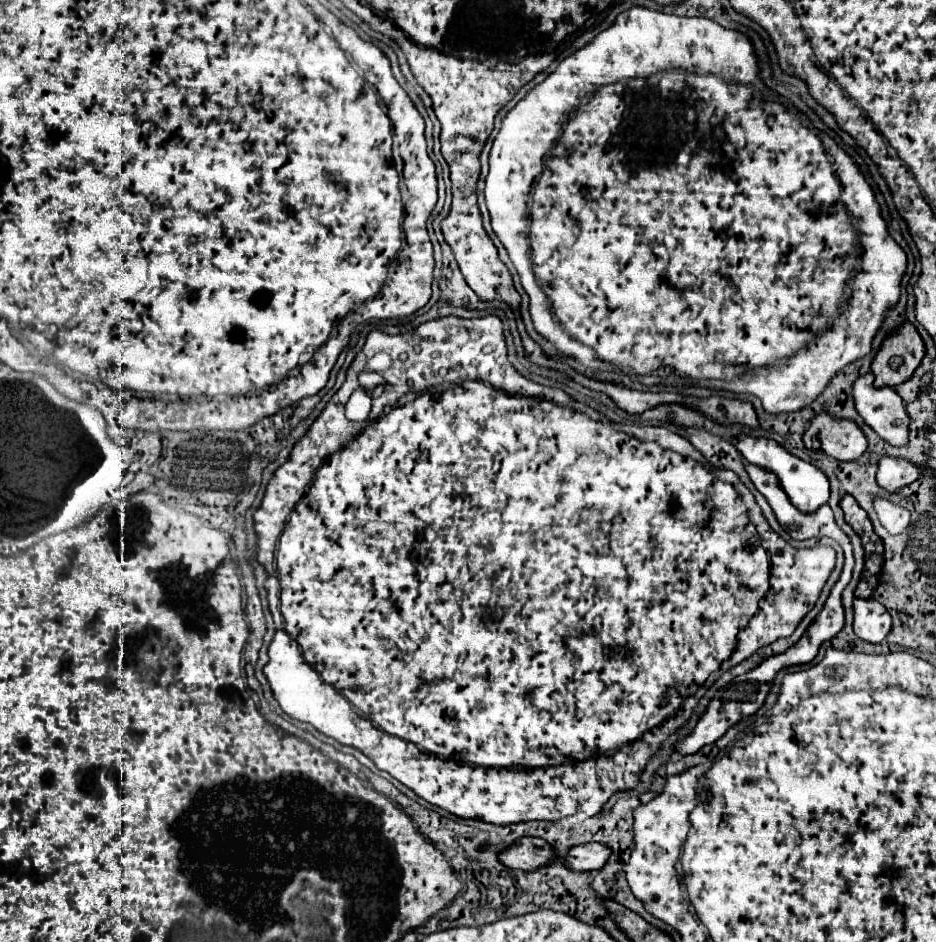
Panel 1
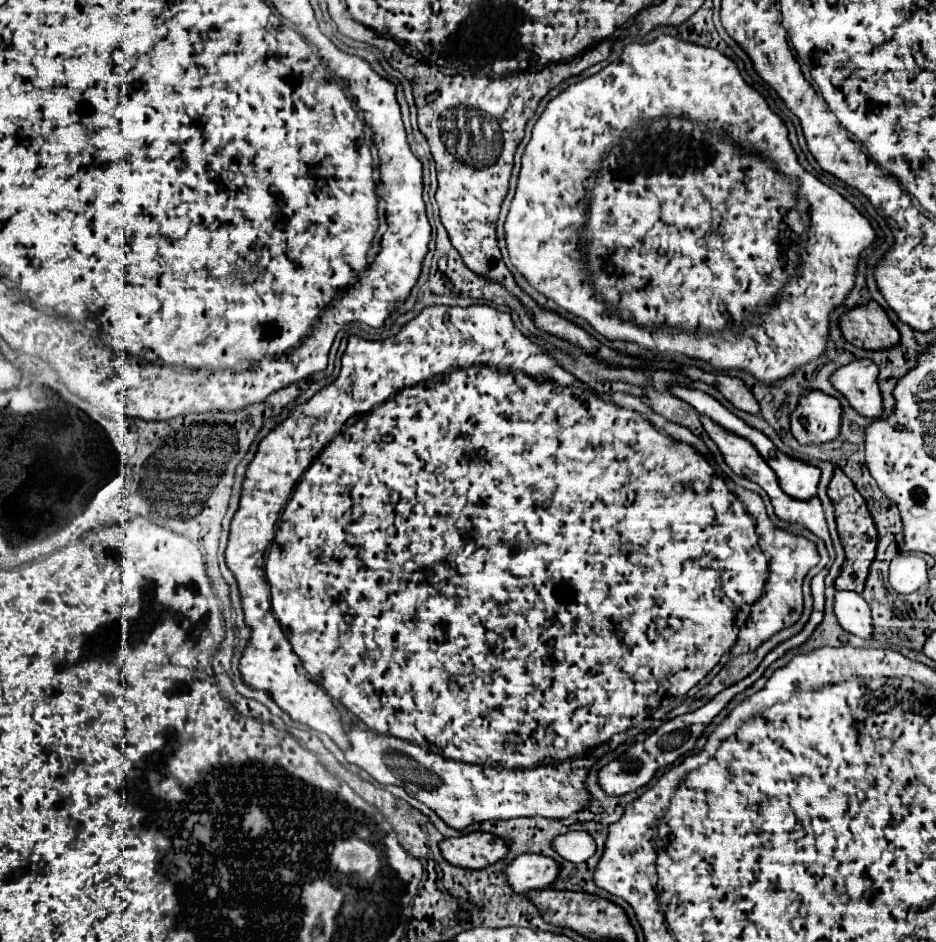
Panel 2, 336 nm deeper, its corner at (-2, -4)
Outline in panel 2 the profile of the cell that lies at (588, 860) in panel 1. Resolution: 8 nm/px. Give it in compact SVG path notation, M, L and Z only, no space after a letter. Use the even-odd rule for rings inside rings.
M522 854L506 868L508 884L522 894L548 888L556 880L558 872L558 862L542 854Z

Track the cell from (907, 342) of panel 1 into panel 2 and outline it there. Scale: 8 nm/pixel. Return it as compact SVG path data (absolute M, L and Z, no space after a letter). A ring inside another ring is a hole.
M874 300L868 304L852 308L842 316L840 328L844 338L858 348L876 350L876 348L894 348L900 344L900 334L890 322L888 314Z

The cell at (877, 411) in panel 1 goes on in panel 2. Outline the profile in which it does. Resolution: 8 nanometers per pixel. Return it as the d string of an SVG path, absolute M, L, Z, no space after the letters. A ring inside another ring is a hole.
M854 360L832 374L832 384L846 396L850 406L868 418L882 416L882 396L878 388L878 366L872 360Z

